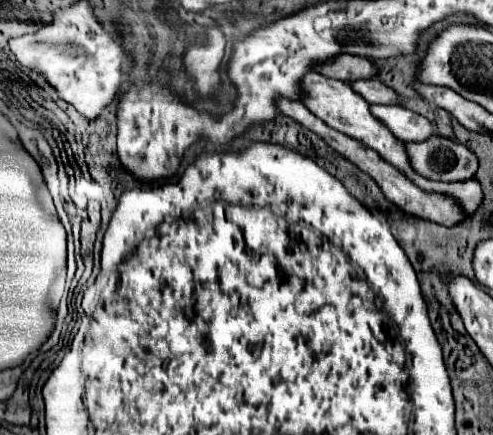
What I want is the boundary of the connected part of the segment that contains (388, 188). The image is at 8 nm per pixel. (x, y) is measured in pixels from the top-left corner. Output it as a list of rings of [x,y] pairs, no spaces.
[[[282,98],[280,102],[276,102],[276,106],[278,106],[280,114],[284,114],[284,116],[296,120],[296,122],[302,124],[304,128],[308,128],[310,132],[318,134],[330,148],[334,148],[340,156],[344,156],[348,162],[356,164],[364,174],[368,174],[368,176],[380,186],[380,190],[382,190],[382,194],[386,196],[386,200],[390,200],[392,204],[396,204],[400,210],[404,210],[404,212],[408,212],[408,214],[414,214],[414,216],[418,216],[418,218],[432,220],[432,222],[442,224],[442,226],[454,226],[456,222],[460,222],[460,220],[466,218],[466,214],[462,214],[462,210],[458,210],[458,206],[456,206],[456,202],[454,202],[452,198],[446,198],[446,196],[440,196],[440,194],[426,194],[426,192],[418,190],[418,186],[414,186],[412,182],[408,182],[394,166],[390,166],[388,162],[384,162],[374,150],[366,148],[366,146],[360,144],[358,140],[354,140],[354,138],[350,138],[350,136],[346,136],[346,134],[342,134],[342,132],[338,132],[338,130],[332,130],[332,128],[326,126],[320,118],[316,118],[302,102],[292,102],[292,100]]]

